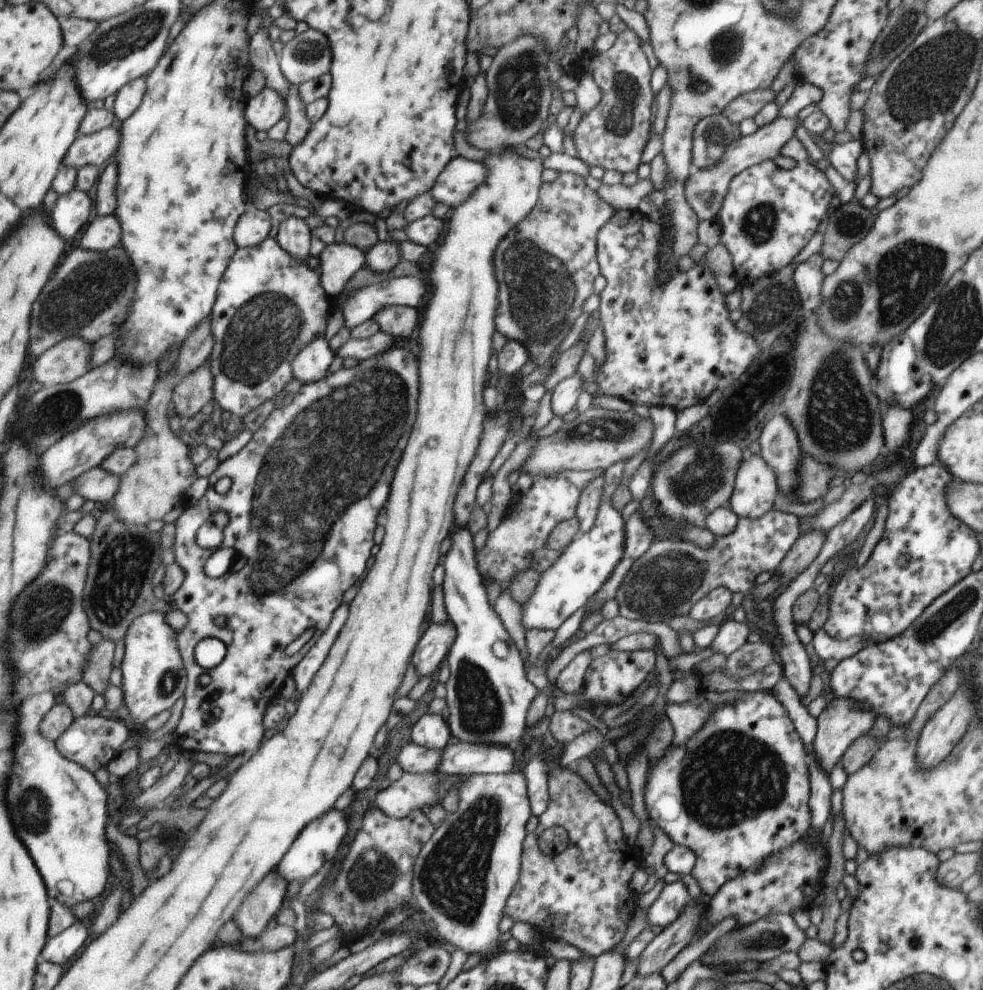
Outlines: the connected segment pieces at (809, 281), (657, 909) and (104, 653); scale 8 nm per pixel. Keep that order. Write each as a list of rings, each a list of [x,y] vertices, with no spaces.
[[[814,254],[797,266],[792,279],[798,292],[801,307],[814,312],[821,302],[821,285],[824,274],[821,267],[825,262],[820,254]]]
[[[683,882],[666,884],[660,896],[648,908],[648,925],[660,926],[663,929],[670,926],[683,914],[682,911],[687,908],[689,902],[690,896]]]
[[[106,639],[94,645],[94,656],[90,658],[90,664],[85,668],[85,678],[83,679],[96,693],[104,695],[109,690],[110,676],[115,666],[117,658],[117,643],[111,639]]]

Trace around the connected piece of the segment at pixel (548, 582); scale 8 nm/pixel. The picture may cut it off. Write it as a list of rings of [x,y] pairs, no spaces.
[[[619,461],[605,470],[603,473],[603,494],[594,525],[588,532],[576,536],[564,552],[561,552],[557,561],[549,569],[541,573],[542,576],[538,580],[534,594],[528,598],[528,602],[520,604],[522,606],[522,626],[526,629],[526,637],[530,631],[534,630],[551,629],[556,631],[574,612],[583,606],[587,606],[588,602],[598,594],[602,586],[606,584],[608,578],[614,574],[614,570],[617,569],[618,564],[620,564],[626,546],[624,545],[624,520],[622,520],[620,512],[614,510],[612,498],[614,492],[621,486],[627,461]]]

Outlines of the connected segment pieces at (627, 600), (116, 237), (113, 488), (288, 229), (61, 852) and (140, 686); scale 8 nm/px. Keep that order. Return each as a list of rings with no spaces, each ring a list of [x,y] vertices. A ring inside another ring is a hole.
[[[772,510],[763,518],[740,517],[736,529],[728,537],[716,537],[706,544],[655,539],[631,565],[619,587],[614,599],[619,615],[650,623],[667,623],[673,617],[690,614],[694,605],[719,587],[748,595],[757,576],[763,572],[772,574],[801,536],[798,517]]]
[[[117,215],[98,216],[86,230],[81,240],[83,250],[108,252],[120,246],[122,242],[122,224]]]
[[[100,467],[86,472],[84,476],[77,478],[73,483],[76,486],[76,493],[86,500],[94,500],[110,506],[118,495],[121,478]]]
[[[296,216],[284,221],[277,237],[280,245],[297,262],[306,263],[312,256],[312,232],[308,222]]]
[[[48,692],[44,694],[38,694],[38,696],[32,696],[28,698],[20,708],[18,708],[18,734],[22,734],[22,738],[18,738],[18,766],[14,766],[14,774],[10,774],[10,810],[14,810],[14,826],[18,826],[18,834],[20,838],[26,842],[26,846],[30,846],[30,852],[34,854],[34,858],[38,858],[38,866],[42,866],[42,874],[46,874],[46,882],[50,886],[50,896],[64,902],[67,906],[76,906],[80,902],[86,901],[99,901],[101,902],[110,889],[108,884],[110,878],[110,844],[108,844],[108,838],[106,838],[106,826],[108,826],[108,817],[110,817],[110,810],[108,810],[108,792],[106,792],[104,786],[98,782],[96,774],[84,767],[81,763],[75,762],[73,759],[68,759],[56,746],[57,742],[50,738],[46,738],[42,734],[42,722],[44,718],[49,716],[49,713],[57,706],[56,704],[56,692]],[[66,882],[66,888],[72,890],[72,892],[62,892],[60,890],[60,884]]]
[[[162,612],[142,616],[133,626],[126,639],[127,654],[123,661],[122,688],[125,704],[130,710],[129,724],[143,724],[154,716],[170,710],[187,694],[189,672],[181,654],[180,639]]]

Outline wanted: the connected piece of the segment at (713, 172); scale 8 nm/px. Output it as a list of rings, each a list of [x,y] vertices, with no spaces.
[[[797,116],[794,119],[778,117],[772,123],[759,127],[754,134],[733,140],[716,165],[704,169],[693,169],[692,174],[685,183],[685,198],[697,215],[699,222],[701,220],[714,221],[729,190],[729,183],[732,178],[746,168],[762,163],[767,159],[778,157],[786,142],[795,135],[797,126],[802,125],[801,122]]]

